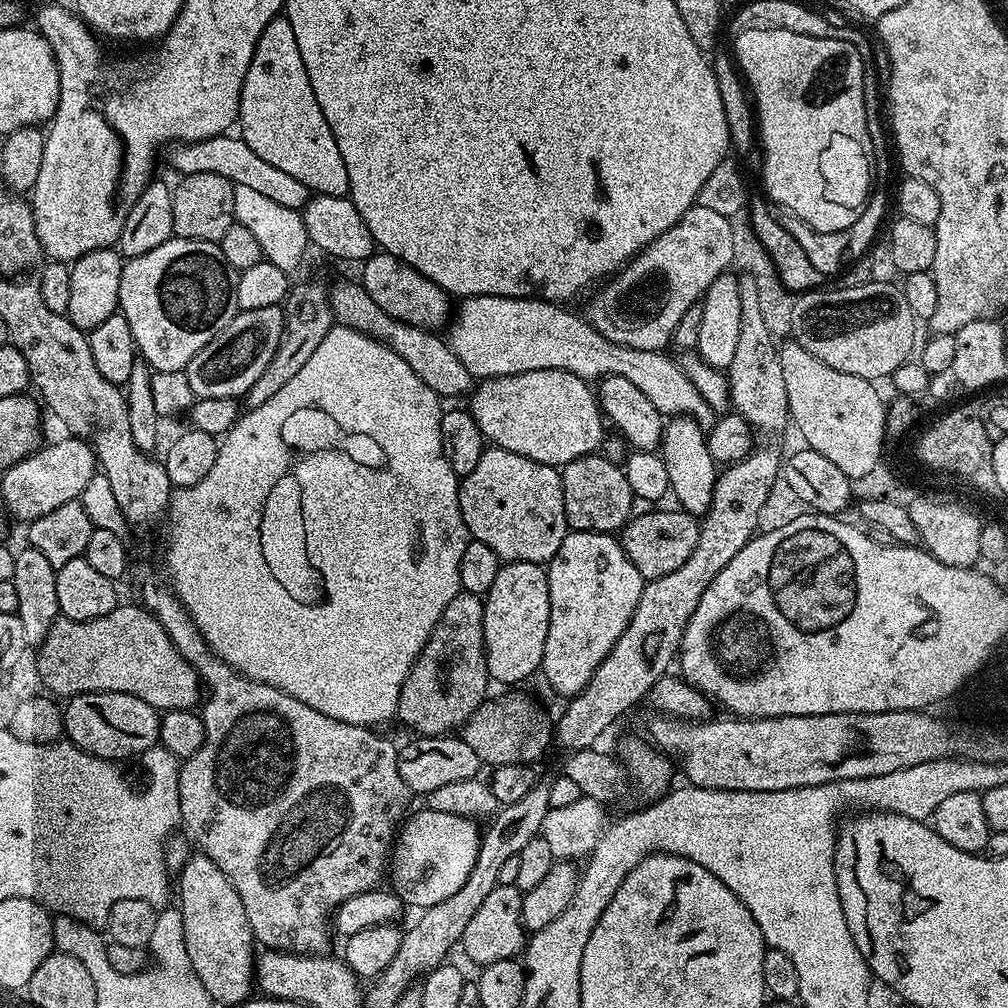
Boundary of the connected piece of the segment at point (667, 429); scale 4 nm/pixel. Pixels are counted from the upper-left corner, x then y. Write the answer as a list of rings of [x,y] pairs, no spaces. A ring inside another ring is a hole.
[[[673,416],[665,419],[664,429],[662,430],[662,438],[658,455],[662,458],[662,462],[666,466],[666,478],[671,495],[676,495],[676,500],[681,509],[691,512],[693,516],[700,518],[704,513],[712,507],[712,495],[716,489],[716,478],[718,475],[718,465],[712,459],[710,450],[708,449],[708,438],[702,426],[692,416]]]

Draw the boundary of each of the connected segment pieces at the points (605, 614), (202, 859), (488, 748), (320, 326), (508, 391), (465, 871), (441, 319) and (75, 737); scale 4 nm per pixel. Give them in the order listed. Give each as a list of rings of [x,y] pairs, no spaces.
[[[569,531],[567,538],[562,542],[562,546],[558,546],[558,554],[554,554],[554,558],[548,561],[546,571],[548,585],[550,586],[550,630],[546,634],[546,650],[542,654],[540,672],[542,676],[548,679],[549,686],[558,695],[564,696],[563,698],[571,698],[578,695],[587,686],[594,670],[604,661],[606,654],[610,654],[610,650],[614,650],[614,642],[618,642],[618,638],[622,638],[622,630],[626,630],[626,626],[638,606],[638,598],[642,598],[642,590],[646,581],[642,578],[642,574],[638,574],[638,566],[634,566],[634,562],[630,562],[630,558],[626,558],[619,539],[606,532]]]
[[[189,855],[178,873],[178,879],[178,907],[186,922],[186,954],[190,954],[194,974],[198,974],[202,986],[206,986],[217,1005],[239,1006],[253,995],[254,969],[258,959],[252,927],[246,918],[246,906],[242,906],[238,890],[234,890],[226,874],[222,874],[209,856]]]
[[[500,696],[497,700],[485,699],[478,710],[465,722],[462,729],[462,739],[466,746],[471,746],[474,754],[478,754],[481,765],[495,766],[497,764],[530,764],[535,765],[536,759],[543,754],[554,740],[554,732],[544,721],[542,713],[536,709],[536,704],[528,696]]]
[[[304,280],[301,284],[293,283],[291,285],[282,305],[284,333],[280,339],[280,345],[278,350],[274,350],[274,358],[270,358],[270,366],[266,366],[266,370],[262,370],[258,382],[254,382],[254,386],[250,386],[250,390],[246,393],[248,408],[262,406],[262,402],[266,402],[278,390],[282,390],[282,386],[286,386],[286,382],[290,382],[290,378],[294,378],[294,374],[298,374],[298,370],[302,370],[302,366],[310,359],[310,354],[314,354],[314,350],[318,350],[322,338],[326,338],[326,334],[334,326],[332,307],[328,297],[329,291],[327,283],[319,284],[316,280]]]
[[[530,370],[526,374],[490,376],[481,379],[473,387],[470,411],[489,445],[522,454],[534,462],[563,466],[574,458],[593,455],[604,440],[606,420],[601,413],[597,393],[588,388],[591,388],[589,381],[566,370]]]
[[[425,807],[411,818],[403,821],[394,847],[390,853],[391,887],[405,905],[415,910],[438,906],[438,902],[458,894],[462,882],[470,878],[480,850],[481,829],[476,829],[475,819],[446,814]]]
[[[380,250],[363,261],[362,268],[362,283],[370,298],[374,298],[374,302],[378,302],[378,306],[382,306],[382,310],[386,310],[386,314],[390,314],[395,320],[402,324],[411,324],[413,328],[429,330],[440,330],[440,327],[443,329],[449,323],[454,312],[453,301],[442,290],[442,286],[430,282],[430,278],[414,270],[414,266]]]
[[[87,692],[73,696],[63,705],[62,715],[63,735],[82,750],[103,760],[125,762],[131,756],[143,757],[144,752],[160,739],[161,713],[134,694]]]

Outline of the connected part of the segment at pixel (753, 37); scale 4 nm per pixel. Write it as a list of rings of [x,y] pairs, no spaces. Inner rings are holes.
[[[744,30],[734,38],[736,52],[734,60],[750,89],[754,101],[754,112],[758,117],[758,144],[764,147],[764,188],[767,199],[773,205],[790,210],[802,218],[814,230],[823,232],[847,232],[854,222],[858,222],[858,214],[866,206],[874,187],[874,161],[872,159],[872,139],[866,126],[866,102],[864,101],[864,59],[850,42],[842,42],[834,38],[810,38],[806,34],[793,34],[790,30]]]

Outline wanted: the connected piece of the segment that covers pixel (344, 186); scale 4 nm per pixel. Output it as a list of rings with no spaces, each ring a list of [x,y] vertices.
[[[283,14],[275,16],[266,30],[262,30],[258,46],[254,50],[254,58],[250,58],[250,66],[246,70],[246,78],[240,91],[238,132],[246,146],[254,150],[254,154],[258,154],[265,162],[271,162],[276,169],[298,178],[298,182],[302,182],[309,193],[348,196],[348,175],[342,162],[342,154],[338,154],[338,142],[334,142],[334,134],[318,106],[318,98],[314,98],[310,74],[306,74],[302,54],[298,54],[298,38],[294,38],[294,30],[290,27],[288,17]]]

